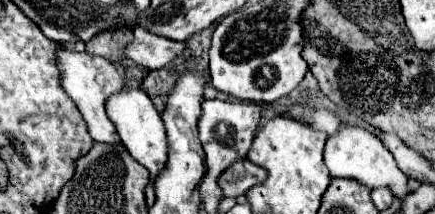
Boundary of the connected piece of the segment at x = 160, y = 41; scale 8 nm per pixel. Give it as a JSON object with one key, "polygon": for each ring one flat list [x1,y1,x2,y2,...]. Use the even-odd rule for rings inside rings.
{"polygon":[[136,27,135,39,131,45,127,45,125,55,127,55,127,59,135,61,137,65,153,71,153,69,161,69,167,63,171,63,185,49,187,49,185,43,171,41,171,39,153,35,153,33,145,31,143,27]]}

